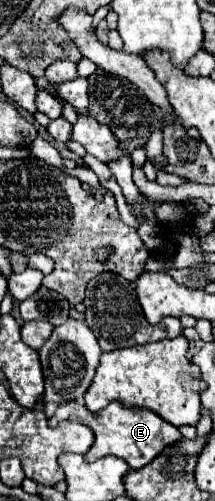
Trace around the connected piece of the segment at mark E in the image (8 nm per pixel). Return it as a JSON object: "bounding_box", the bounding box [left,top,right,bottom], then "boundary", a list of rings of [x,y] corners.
{"bounding_box":[48,403,182,469],"boundary":[[[66,403],[64,407],[58,407],[58,411],[48,419],[48,425],[56,427],[64,419],[80,421],[82,425],[86,425],[94,431],[96,451],[90,451],[94,461],[100,457],[106,457],[106,455],[116,455],[116,457],[124,459],[130,465],[130,469],[140,469],[140,467],[148,465],[152,459],[156,459],[156,455],[162,453],[164,447],[174,445],[176,441],[182,439],[180,431],[174,425],[160,419],[156,413],[152,413],[148,409],[126,409],[120,403],[110,403],[108,417],[102,417],[102,421],[100,421],[100,415],[90,413],[84,407],[84,403]]]}

